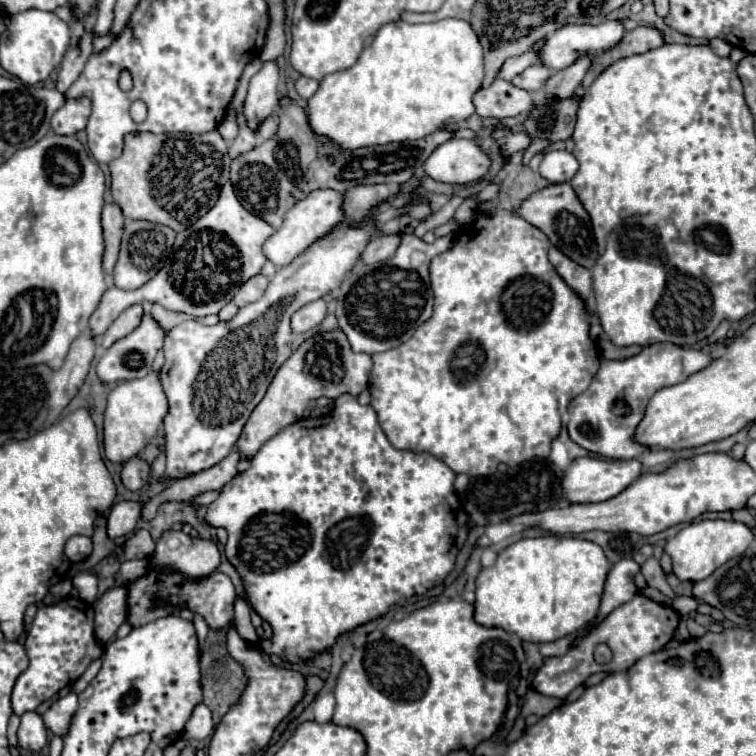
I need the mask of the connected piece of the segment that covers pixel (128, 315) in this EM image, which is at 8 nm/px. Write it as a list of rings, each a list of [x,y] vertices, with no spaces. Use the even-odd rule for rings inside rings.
[[[139,304],[129,306],[125,312],[121,312],[121,316],[107,328],[107,332],[99,338],[101,348],[109,348],[113,342],[125,338],[129,332],[133,332],[143,318],[143,308]]]

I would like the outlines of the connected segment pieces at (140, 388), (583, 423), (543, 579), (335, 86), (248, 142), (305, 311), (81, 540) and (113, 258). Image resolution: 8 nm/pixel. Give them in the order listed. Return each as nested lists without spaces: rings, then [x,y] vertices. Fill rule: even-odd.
[[[149,372],[145,378],[121,382],[107,400],[105,410],[105,426],[103,426],[103,446],[105,456],[111,462],[127,462],[137,456],[159,432],[163,426],[163,418],[169,412],[167,396],[163,392],[159,372]]]
[[[651,344],[645,346],[637,356],[631,356],[627,360],[603,360],[589,388],[569,402],[567,430],[571,440],[585,450],[601,454],[605,458],[639,458],[647,452],[647,448],[633,442],[633,432],[641,422],[649,396],[665,386],[687,380],[691,374],[703,370],[709,362],[709,354],[675,344]]]
[[[539,536],[539,538],[521,538],[519,542],[505,548],[497,562],[489,568],[483,568],[477,576],[477,600],[475,600],[475,620],[481,626],[495,626],[507,632],[517,634],[525,642],[553,642],[571,632],[577,632],[589,624],[599,610],[603,584],[611,562],[607,560],[601,546],[579,540],[571,536]]]
[[[443,18],[443,20],[431,22],[431,24],[407,24],[403,20],[389,22],[389,24],[383,24],[379,28],[379,32],[375,34],[373,42],[361,52],[361,56],[357,58],[357,62],[351,68],[341,70],[341,72],[333,72],[333,74],[329,74],[329,76],[325,76],[321,80],[321,86],[315,92],[315,96],[309,98],[309,124],[311,124],[313,132],[335,140],[337,144],[341,144],[341,148],[353,148],[353,150],[365,148],[365,146],[373,146],[373,144],[419,140],[419,138],[425,138],[425,136],[433,134],[435,130],[441,130],[447,124],[463,122],[469,116],[473,116],[475,114],[475,106],[473,106],[471,98],[477,92],[477,88],[481,86],[481,80],[483,80],[483,48],[479,44],[479,38],[477,38],[473,26],[467,20],[463,20],[463,18]]]
[[[237,108],[235,118],[237,118],[237,126],[239,126],[239,136],[235,138],[235,142],[229,148],[229,156],[231,158],[237,158],[239,154],[243,154],[243,152],[247,152],[247,150],[251,150],[251,148],[255,148],[259,144],[259,138],[247,128],[247,120],[245,120],[245,114],[243,114],[243,108]]]
[[[323,300],[309,302],[291,316],[291,330],[293,330],[293,334],[303,334],[303,332],[319,326],[325,316],[327,316],[327,304]]]
[[[73,536],[65,544],[65,554],[71,562],[81,562],[91,554],[91,538],[87,536]]]
[[[105,204],[103,208],[103,234],[105,234],[105,256],[103,256],[103,268],[105,272],[113,272],[113,266],[117,262],[119,244],[123,236],[123,212],[121,208],[113,204]]]

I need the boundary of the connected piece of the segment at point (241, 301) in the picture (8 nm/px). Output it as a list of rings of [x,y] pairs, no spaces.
[[[261,274],[253,276],[251,280],[247,280],[247,282],[237,290],[237,296],[233,298],[233,302],[235,302],[239,308],[241,308],[241,306],[247,306],[247,304],[251,304],[251,302],[257,302],[257,300],[263,296],[267,284],[269,284],[269,280],[267,280],[265,276],[261,276]]]

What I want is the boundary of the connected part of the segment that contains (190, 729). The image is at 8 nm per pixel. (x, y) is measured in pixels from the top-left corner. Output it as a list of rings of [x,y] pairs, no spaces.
[[[199,704],[189,722],[185,724],[185,730],[183,730],[183,738],[189,740],[189,742],[199,742],[203,738],[207,738],[209,734],[213,732],[213,720],[211,720],[211,712],[205,704]]]

